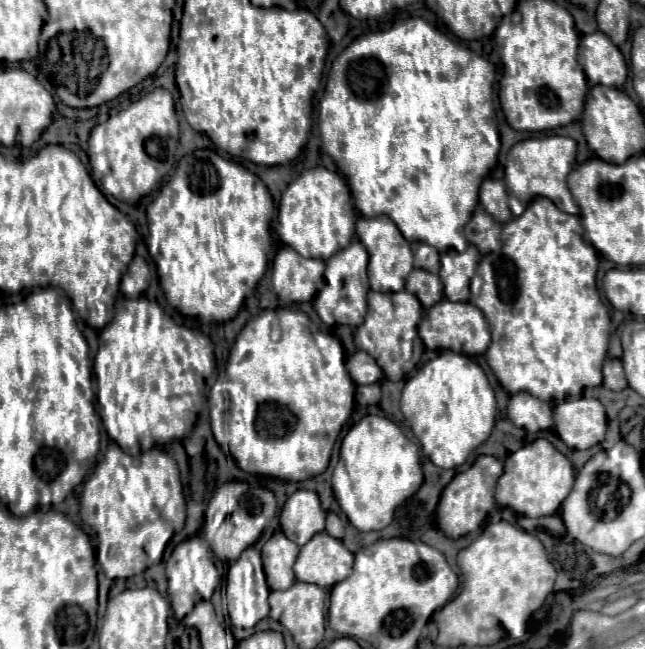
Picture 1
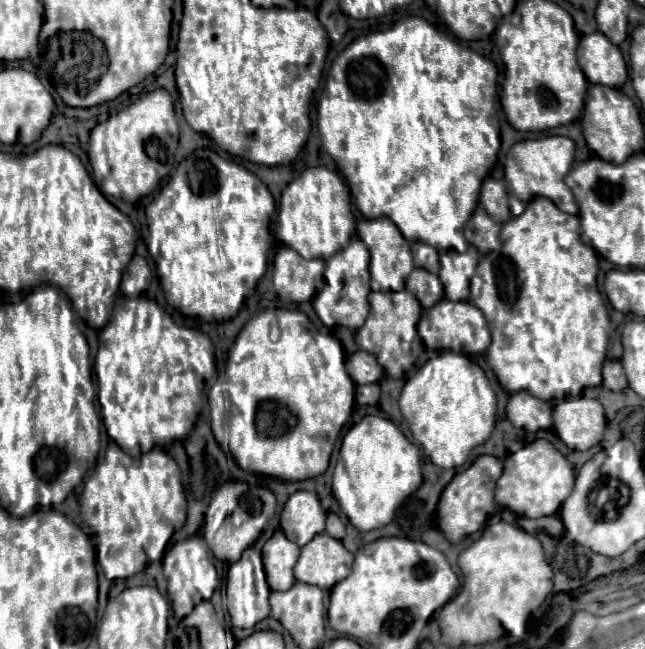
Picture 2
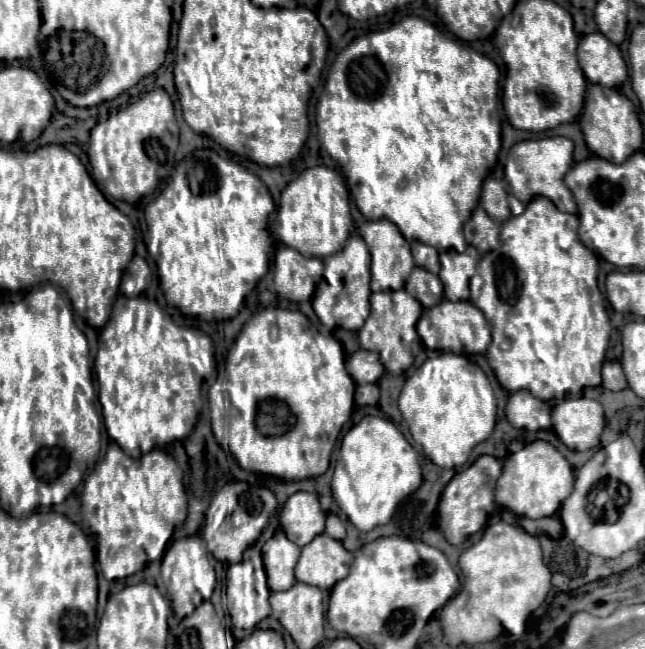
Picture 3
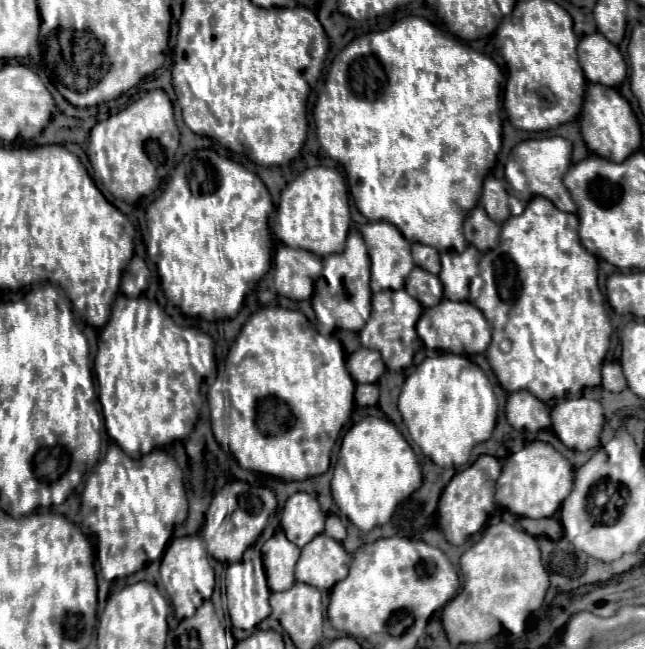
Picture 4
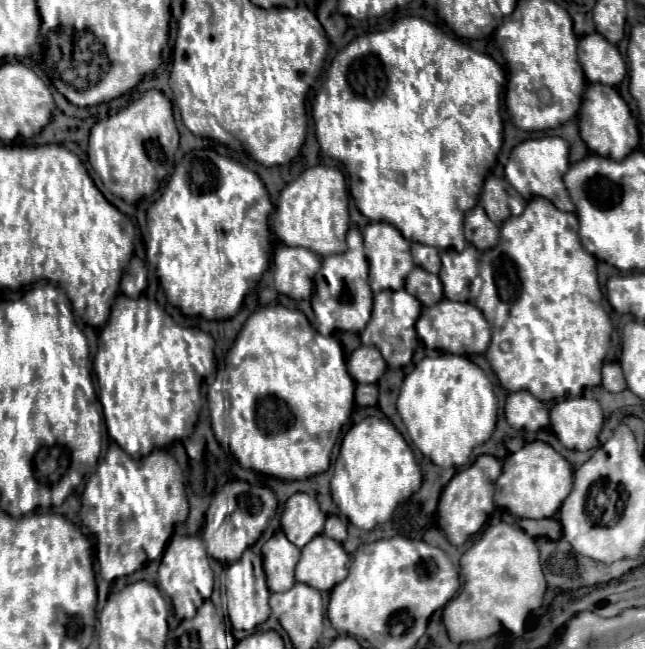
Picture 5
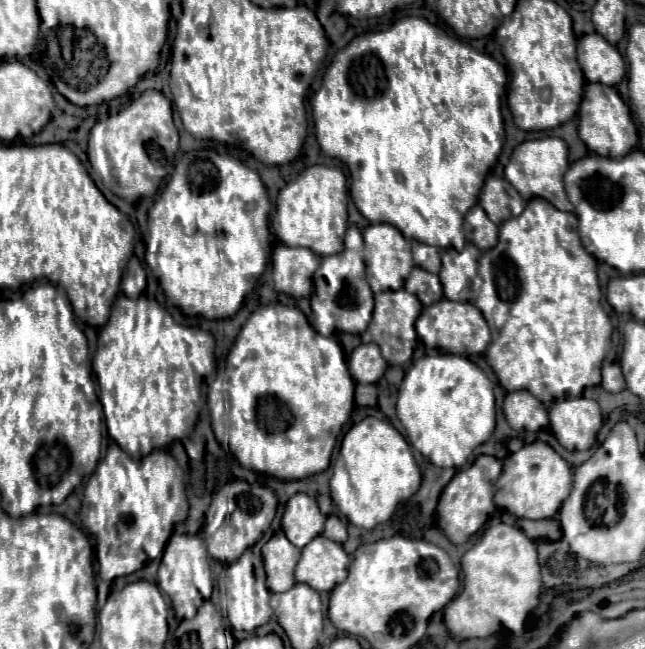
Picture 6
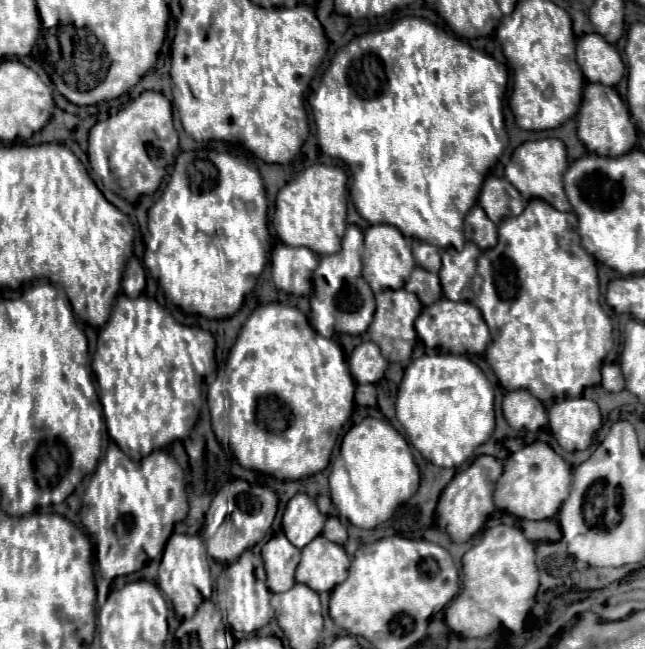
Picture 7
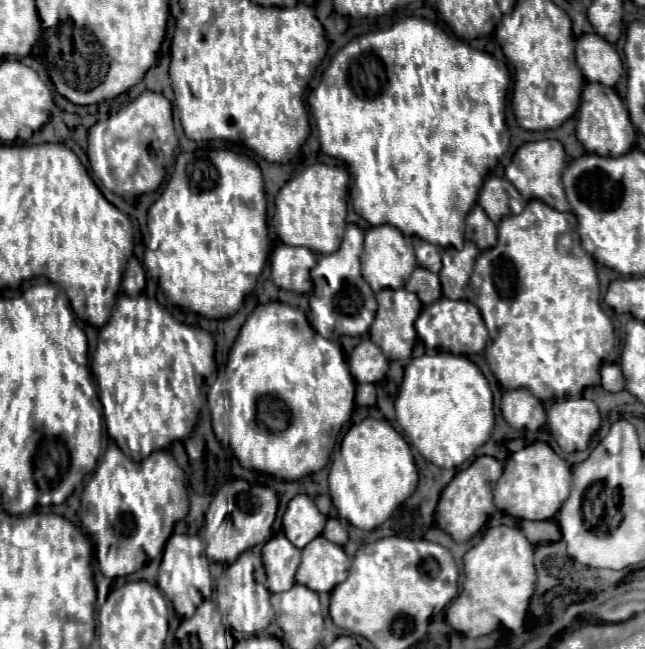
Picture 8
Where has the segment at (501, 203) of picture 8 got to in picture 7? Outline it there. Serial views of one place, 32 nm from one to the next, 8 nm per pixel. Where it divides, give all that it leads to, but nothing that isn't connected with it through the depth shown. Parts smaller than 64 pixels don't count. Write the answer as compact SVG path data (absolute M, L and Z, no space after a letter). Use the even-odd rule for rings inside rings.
M488 176L482 186L478 204L494 224L500 224L504 218L517 216L524 210L520 193L509 184L505 178Z

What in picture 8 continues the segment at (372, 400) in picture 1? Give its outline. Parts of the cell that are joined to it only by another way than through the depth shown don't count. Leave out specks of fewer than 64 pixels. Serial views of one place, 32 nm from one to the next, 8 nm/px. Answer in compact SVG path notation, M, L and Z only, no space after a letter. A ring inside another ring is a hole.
M358 384L355 389L357 406L376 406L376 388L374 384Z

